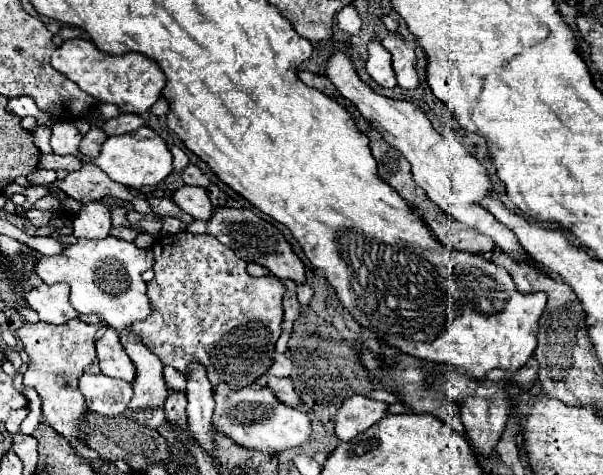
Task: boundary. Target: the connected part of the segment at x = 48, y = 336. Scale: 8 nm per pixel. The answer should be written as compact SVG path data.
M72 319L58 327L38 321L38 323L24 323L18 329L18 337L24 343L24 351L30 357L28 371L24 373L24 383L36 387L42 399L42 413L46 417L46 423L62 437L78 445L86 445L82 441L82 433L88 423L86 401L78 389L78 379L96 359L94 333L100 329L100 325L102 323L86 325L80 319Z

